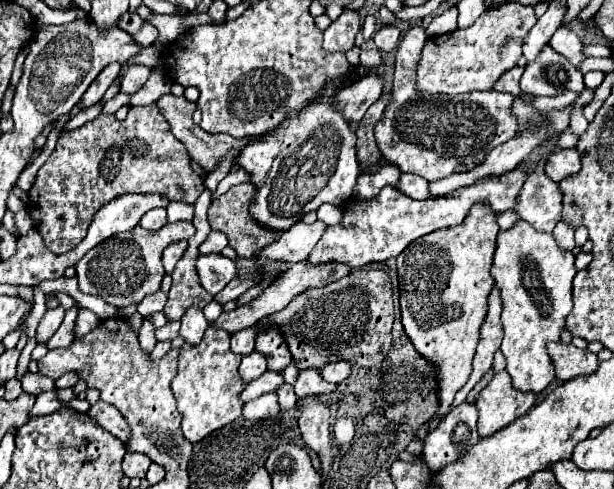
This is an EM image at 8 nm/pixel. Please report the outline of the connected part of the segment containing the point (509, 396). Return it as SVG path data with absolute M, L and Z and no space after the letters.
M503 370L493 376L493 380L479 392L475 406L479 410L477 432L481 438L495 434L497 430L509 426L513 420L523 416L535 406L537 396L513 390L509 374Z

